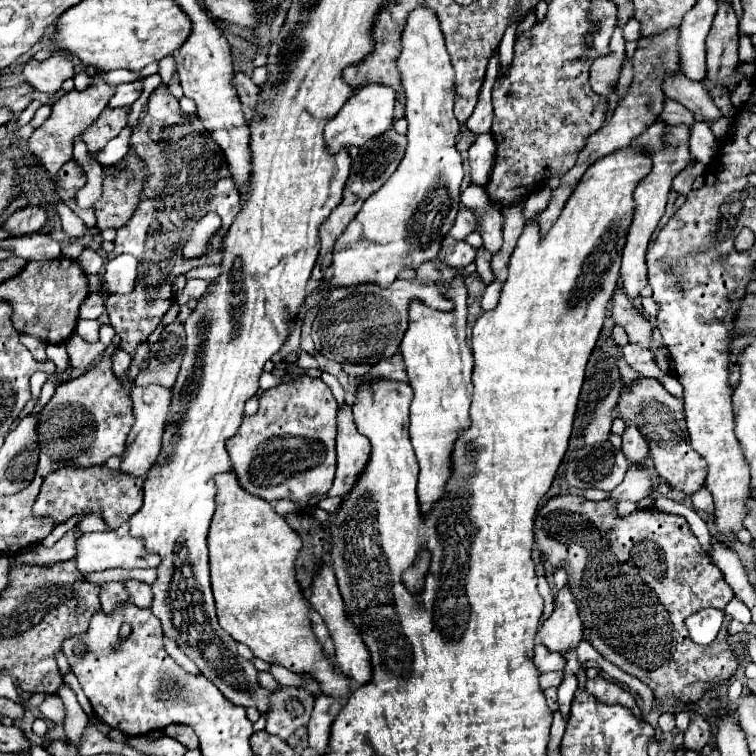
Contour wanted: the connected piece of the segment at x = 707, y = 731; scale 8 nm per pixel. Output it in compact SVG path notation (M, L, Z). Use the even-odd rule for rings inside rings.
M690 709L690 725L684 731L684 747L700 751L710 737L712 737L710 723L706 723L706 719L696 709Z

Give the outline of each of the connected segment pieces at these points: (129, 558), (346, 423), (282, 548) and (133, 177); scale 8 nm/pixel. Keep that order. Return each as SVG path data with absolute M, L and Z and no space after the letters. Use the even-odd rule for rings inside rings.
M118 531L84 533L76 539L74 563L78 571L104 571L104 569L136 569L158 567L158 557L142 549L136 537L120 535Z
M340 405L338 409L338 435L336 435L336 455L338 455L338 469L336 479L328 495L344 497L354 485L354 477L366 465L366 457L370 453L370 441L362 433L358 433L350 405Z
M226 471L214 477L216 483L216 511L208 531L208 551L210 551L210 581L216 601L216 613L220 627L232 635L238 643L244 643L252 649L256 657L266 663L278 663L294 673L310 673L318 679L322 693L330 697L348 695L350 681L334 671L334 665L324 657L322 647L318 645L310 619L308 619L308 603L296 583L294 577L294 559L302 547L296 531L288 527L284 517L276 515L274 507L258 497L246 493L238 481L234 471Z
M128 153L118 163L118 167L122 169L120 177L104 179L104 195L94 207L98 229L108 229L108 227L118 229L122 223L126 223L142 191L142 181L146 173L136 153Z

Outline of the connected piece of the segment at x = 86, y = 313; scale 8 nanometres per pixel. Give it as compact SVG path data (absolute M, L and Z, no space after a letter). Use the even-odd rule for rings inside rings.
M90 293L86 297L86 301L80 307L80 317L82 319L100 319L100 315L104 313L104 299L98 293Z

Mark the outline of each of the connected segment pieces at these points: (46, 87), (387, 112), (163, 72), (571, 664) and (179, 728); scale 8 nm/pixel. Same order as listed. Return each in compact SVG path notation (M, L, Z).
M54 53L46 61L28 61L22 67L22 77L34 89L44 93L58 93L62 83L74 75L74 63L70 55Z
M368 83L368 85L364 85L356 95L352 95L346 101L346 105L340 109L340 113L328 121L328 125L324 129L326 147L330 147L330 151L348 149L348 145L360 147L366 141L384 135L392 127L394 105L396 105L394 87L384 85L384 83Z
M164 57L158 61L158 75L162 77L164 83L168 83L174 77L176 69L174 69L174 61L170 61L170 57Z
M570 653L570 657L566 657L566 667L562 671L564 679L558 685L558 705L564 719L570 717L570 703L578 689L578 669L580 669L580 663L576 659L576 653Z
M168 725L164 729L164 735L172 737L172 739L178 739L182 745L186 745L188 749L198 749L198 737L192 733L190 727L186 725Z

